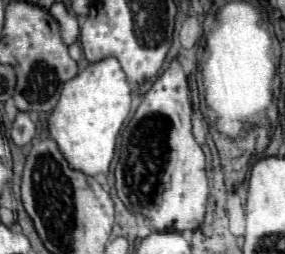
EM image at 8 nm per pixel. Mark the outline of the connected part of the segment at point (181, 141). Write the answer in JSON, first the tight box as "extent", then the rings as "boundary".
{"extent":[115,59,207,231],"boundary":[[[177,59],[167,71],[153,83],[153,87],[143,95],[131,125],[125,127],[121,137],[121,155],[115,167],[115,189],[119,199],[131,213],[141,213],[151,219],[153,231],[165,231],[165,227],[177,227],[177,231],[197,229],[205,215],[207,205],[207,177],[205,177],[205,155],[191,135],[191,105],[189,105],[189,85],[185,71]]]}

